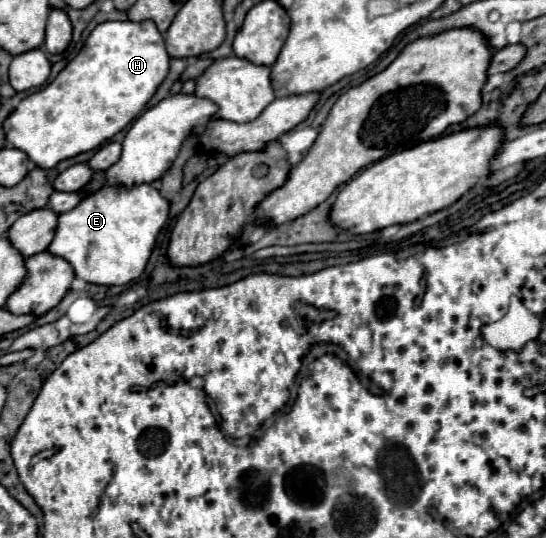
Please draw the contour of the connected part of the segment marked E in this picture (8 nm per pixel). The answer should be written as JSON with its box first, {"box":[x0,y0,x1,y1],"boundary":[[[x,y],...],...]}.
{"box":[46,183,170,285],"boundary":[[[146,183],[132,185],[132,187],[106,185],[86,195],[74,209],[58,215],[56,233],[46,251],[66,259],[72,265],[78,279],[84,279],[96,285],[126,285],[132,279],[140,277],[142,271],[146,269],[156,237],[168,219],[168,209],[170,209],[170,203],[152,185],[146,185]]]}

